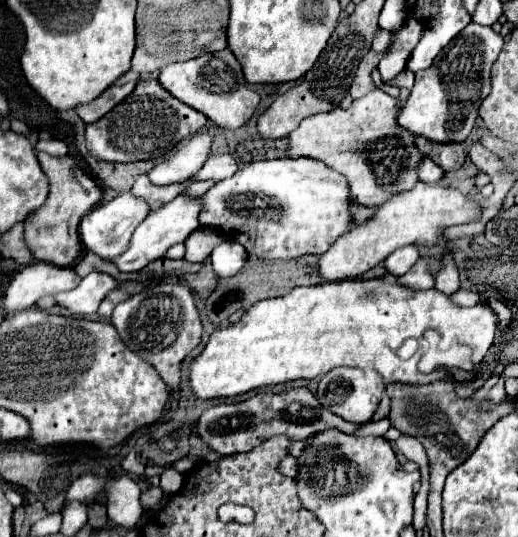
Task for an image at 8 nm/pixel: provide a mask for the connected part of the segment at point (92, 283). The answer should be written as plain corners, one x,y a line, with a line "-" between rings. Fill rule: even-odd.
93,271
89,273
81,285
75,291
59,293
57,305
67,307
71,313
81,313
81,315
93,315
99,309
99,303
107,297
109,291
115,291
121,287
121,281
113,279
107,273

